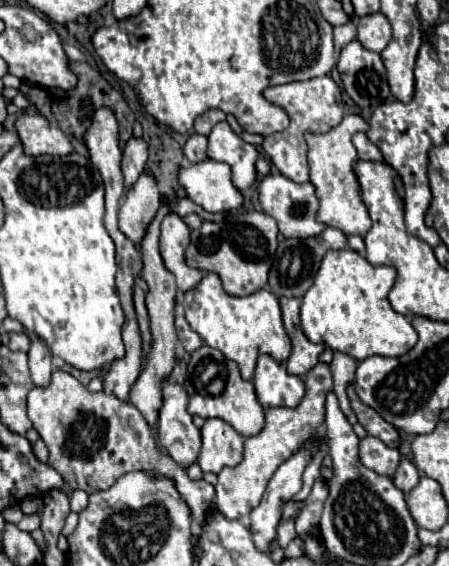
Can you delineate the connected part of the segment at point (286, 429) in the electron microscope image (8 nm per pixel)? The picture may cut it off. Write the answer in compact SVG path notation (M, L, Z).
M317 362L317 366L307 372L305 386L307 386L307 394L303 396L299 406L269 408L265 412L263 430L245 440L243 460L235 468L223 468L219 472L219 482L215 484L215 500L205 512L205 524L213 518L213 514L223 514L229 520L239 520L243 516L249 516L249 512L255 506L259 506L263 490L271 474L279 468L279 464L285 462L303 444L303 438L311 438L311 434L315 434L315 430L323 424L325 396L329 390L333 390L333 376L331 376L329 364Z

